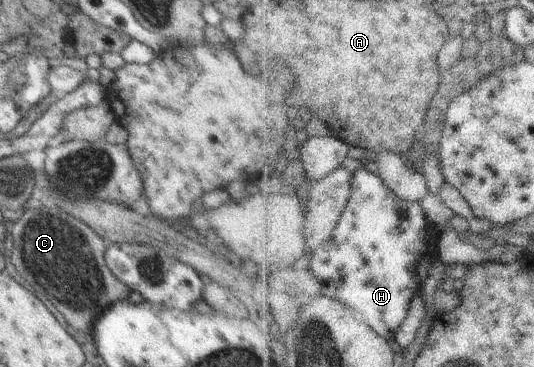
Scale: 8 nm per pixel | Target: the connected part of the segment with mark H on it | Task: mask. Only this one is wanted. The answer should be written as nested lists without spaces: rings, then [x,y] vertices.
[[[360,168],[352,179],[352,199],[340,219],[335,235],[308,261],[313,275],[321,284],[321,294],[342,301],[356,311],[359,318],[388,339],[395,339],[406,321],[414,297],[423,291],[432,265],[439,259],[438,241],[445,228],[430,223],[421,201],[406,201],[396,195],[381,174]]]

